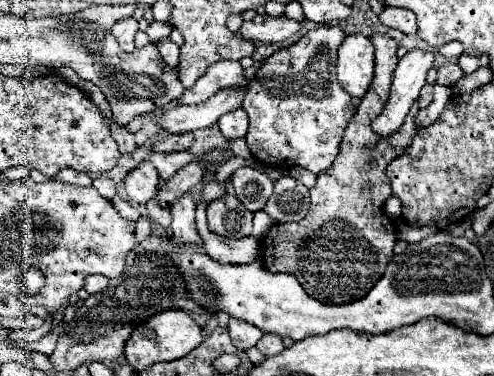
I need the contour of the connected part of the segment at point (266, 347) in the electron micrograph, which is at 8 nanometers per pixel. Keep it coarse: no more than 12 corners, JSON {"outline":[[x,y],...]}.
{"outline":[[264,334],[258,348],[264,356],[276,356],[284,350],[282,338]]}

